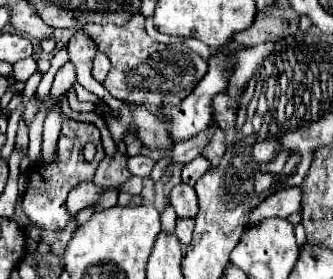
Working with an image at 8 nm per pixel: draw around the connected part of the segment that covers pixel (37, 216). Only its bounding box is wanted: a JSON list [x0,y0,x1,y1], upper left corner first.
[23,119,105,231]

